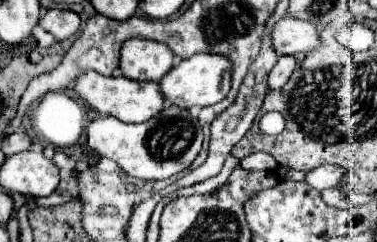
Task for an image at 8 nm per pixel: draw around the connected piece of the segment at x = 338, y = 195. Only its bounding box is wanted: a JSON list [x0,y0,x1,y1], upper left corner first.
[322,189,350,209]

